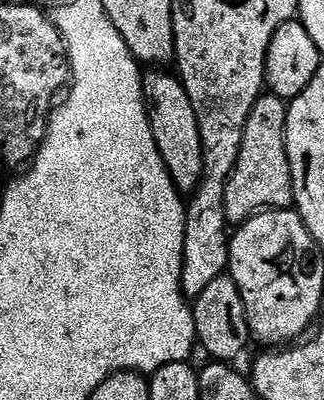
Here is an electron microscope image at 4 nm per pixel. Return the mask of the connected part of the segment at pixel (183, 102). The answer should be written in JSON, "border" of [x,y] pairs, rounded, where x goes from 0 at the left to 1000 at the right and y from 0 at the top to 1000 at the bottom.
{"border":[[[472,168],[435,195],[435,223],[448,230],[448,275],[466,308],[466,328],[478,338],[478,368],[491,368],[491,388],[528,438],[546,475],[565,488],[590,488],[602,468],[614,468],[627,438],[627,358],[614,348],[614,298],[602,288],[602,268],[590,268],[590,248],[577,248],[577,228],[565,218],[556,190],[543,180],[500,178]]]}

